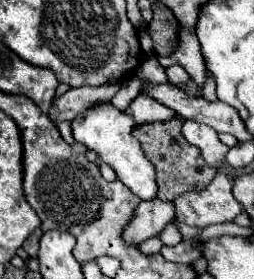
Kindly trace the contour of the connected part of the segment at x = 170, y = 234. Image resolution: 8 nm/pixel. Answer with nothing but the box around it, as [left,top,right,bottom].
[161,223,181,245]

